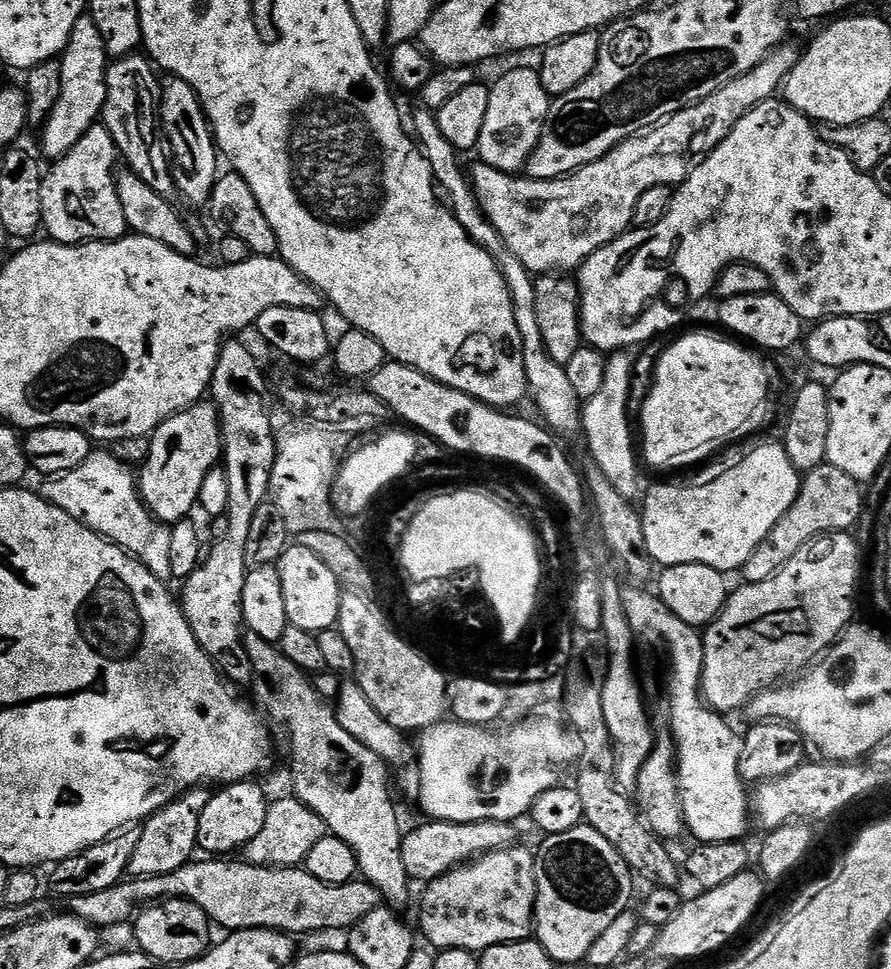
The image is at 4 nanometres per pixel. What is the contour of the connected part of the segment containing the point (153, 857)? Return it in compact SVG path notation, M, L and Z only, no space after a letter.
M203 787L193 788L191 792L185 792L179 800L167 804L162 810L158 810L143 821L139 829L138 846L134 846L132 861L128 864L128 872L136 878L161 876L189 863L197 851L198 818L206 806L208 797L209 793Z

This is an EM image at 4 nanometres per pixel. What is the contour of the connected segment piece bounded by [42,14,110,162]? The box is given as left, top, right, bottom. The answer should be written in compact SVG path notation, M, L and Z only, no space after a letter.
M82 15L78 22L74 22L74 30L70 30L70 42L64 47L59 62L62 66L62 94L42 129L44 152L52 162L66 155L78 138L82 138L86 130L90 130L101 119L104 111L110 57L106 42L102 42L102 34L98 34L98 26L94 26L91 15Z

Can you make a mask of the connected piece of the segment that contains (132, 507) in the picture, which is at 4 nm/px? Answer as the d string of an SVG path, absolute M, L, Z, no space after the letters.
M94 450L78 466L61 476L53 476L43 481L44 485L38 488L39 495L48 503L58 506L70 518L85 524L99 536L117 544L130 556L136 557L154 578L165 582L172 580L170 570L170 534L171 527L161 524L144 504L138 487L138 476L131 472L122 461L108 452Z

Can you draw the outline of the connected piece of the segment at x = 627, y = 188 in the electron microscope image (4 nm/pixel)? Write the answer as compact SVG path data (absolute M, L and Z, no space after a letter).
M785 42L781 44L779 48L775 48L775 50L771 52L771 54L768 55L768 57L766 57L766 59L763 60L761 64L756 66L754 70L750 70L744 76L734 78L734 82L730 82L726 86L722 86L722 90L718 90L714 94L710 94L710 98L706 98L705 100L702 101L702 103L695 104L694 106L690 106L686 110L682 110L678 114L674 114L673 116L670 117L669 120L665 120L664 123L657 124L656 127L650 128L648 129L648 131L640 133L639 136L632 136L631 138L629 138L629 140L624 140L622 143L618 145L617 148L607 152L607 154L605 154L598 162L594 162L593 164L587 164L584 168L578 169L570 176L561 176L559 180L533 180L524 174L513 174L510 172L503 172L502 170L494 170L494 166L486 166L485 164L479 162L473 163L474 164L473 168L470 168L470 179L472 182L472 191L475 192L476 194L476 201L479 202L480 209L482 209L482 211L484 212L484 216L490 222L490 226L494 226L494 230L498 230L498 234L503 238L504 245L510 250L510 254L514 254L514 258L518 258L518 262L522 262L522 266L526 266L526 270L528 272L531 272L533 274L568 274L568 271L570 271L571 268L572 271L579 269L580 265L586 262L586 258L590 258L590 254L594 254L598 250L602 250L602 246L606 246L610 242L614 242L615 240L617 240L618 237L624 235L625 232L629 231L629 229L633 227L632 219L634 218L634 206L638 206L638 198L642 198L642 194L646 194L646 190L651 190L651 188L654 186L679 186L683 184L684 181L688 179L689 172L691 172L693 168L698 167L698 165L700 165L700 161L703 160L704 157L709 156L710 153L712 153L714 149L716 149L716 147L719 146L725 140L725 138L727 138L727 136L730 134L730 130L734 130L734 126L737 124L739 120L742 119L742 117L744 117L745 114L747 114L750 110L754 110L754 106L758 106L762 102L766 102L767 100L773 99L773 97L775 97L777 93L781 91L785 79L788 77L789 74L792 73L792 71L794 70L794 66L800 61L801 55L802 55L801 49L799 47L796 49L795 46L792 45L792 42Z

